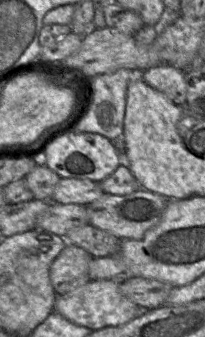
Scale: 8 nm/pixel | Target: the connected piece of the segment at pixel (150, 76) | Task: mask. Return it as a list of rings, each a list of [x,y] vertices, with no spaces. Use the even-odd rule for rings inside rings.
[[[160,64],[143,71],[141,78],[148,86],[165,94],[176,105],[186,105],[186,82],[183,70],[169,64]]]

